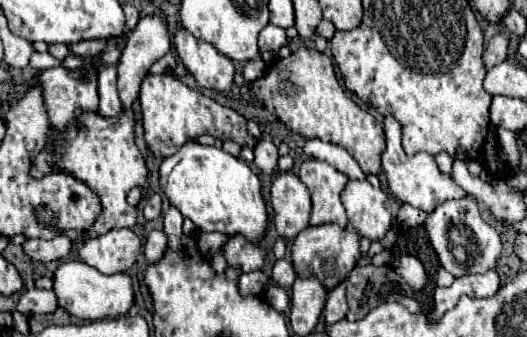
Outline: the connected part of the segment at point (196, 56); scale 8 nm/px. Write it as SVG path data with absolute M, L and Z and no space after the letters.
M179 29L175 33L177 53L187 67L187 71L195 77L195 81L213 91L227 91L233 85L235 67L229 57L217 53L217 49L205 41L195 39L189 31Z

